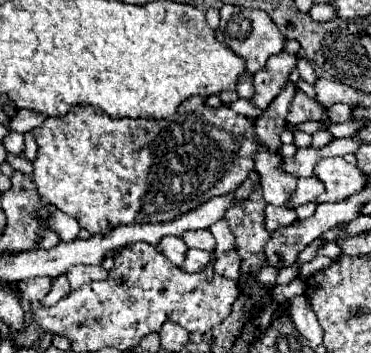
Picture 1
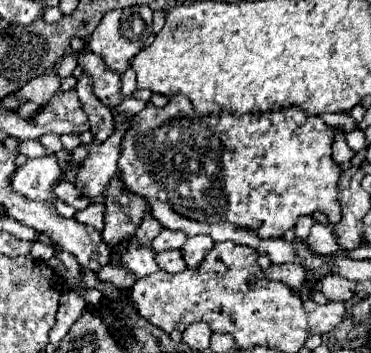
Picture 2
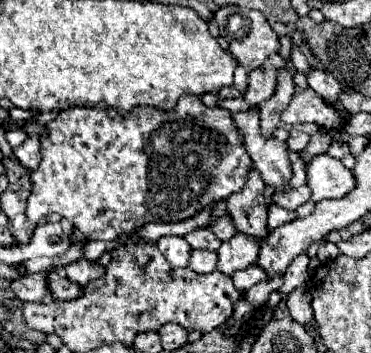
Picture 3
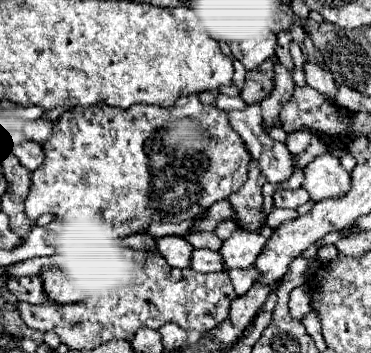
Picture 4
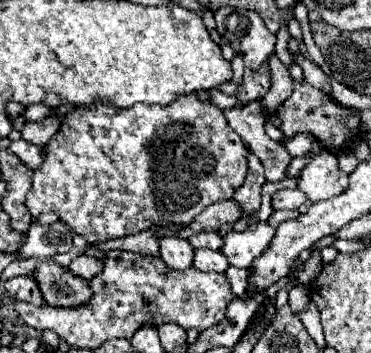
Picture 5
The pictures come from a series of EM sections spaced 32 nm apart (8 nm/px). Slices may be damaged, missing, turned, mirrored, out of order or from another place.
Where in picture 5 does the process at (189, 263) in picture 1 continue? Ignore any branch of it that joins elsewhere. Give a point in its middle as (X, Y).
(205, 260)

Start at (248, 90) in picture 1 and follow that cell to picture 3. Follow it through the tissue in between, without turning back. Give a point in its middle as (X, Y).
(241, 80)

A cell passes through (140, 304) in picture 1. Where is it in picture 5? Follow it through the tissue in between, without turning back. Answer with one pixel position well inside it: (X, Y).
(133, 292)

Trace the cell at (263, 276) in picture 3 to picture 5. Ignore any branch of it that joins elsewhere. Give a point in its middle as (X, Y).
(240, 279)

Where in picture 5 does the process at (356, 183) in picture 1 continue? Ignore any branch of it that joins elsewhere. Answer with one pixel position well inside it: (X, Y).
(321, 179)

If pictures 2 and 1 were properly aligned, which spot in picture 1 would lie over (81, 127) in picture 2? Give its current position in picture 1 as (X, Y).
(289, 127)

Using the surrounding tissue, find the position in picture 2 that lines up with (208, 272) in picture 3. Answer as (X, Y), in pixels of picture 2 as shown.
(162, 272)

